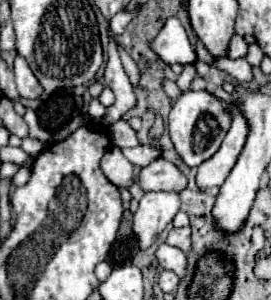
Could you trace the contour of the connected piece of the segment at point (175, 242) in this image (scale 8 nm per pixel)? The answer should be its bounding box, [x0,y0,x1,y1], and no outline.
[166,226,192,252]

